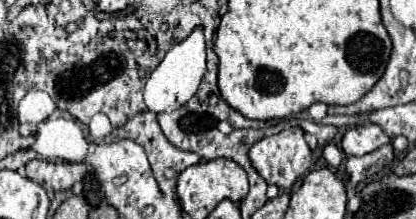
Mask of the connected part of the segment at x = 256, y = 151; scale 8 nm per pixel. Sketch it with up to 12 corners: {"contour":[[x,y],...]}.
{"contour":[[303,129],[257,141],[249,159],[269,185],[289,191],[313,165]]}

